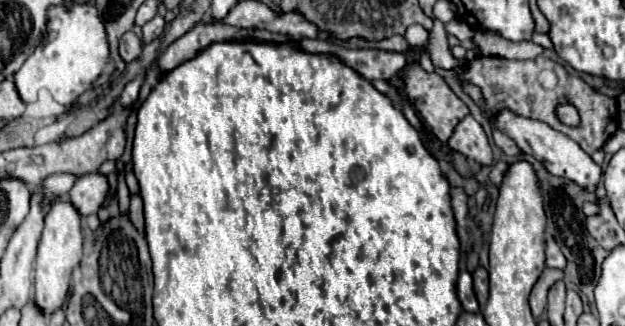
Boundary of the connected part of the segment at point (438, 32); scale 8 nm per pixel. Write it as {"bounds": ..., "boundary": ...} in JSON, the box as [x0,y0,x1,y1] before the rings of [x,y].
{"bounds":[428,19,462,73],"boundary":[[[434,19],[434,27],[430,31],[430,41],[428,41],[428,53],[432,55],[432,63],[436,67],[444,67],[444,69],[456,69],[458,73],[462,71],[462,63],[456,61],[448,49],[448,39],[446,39],[446,31],[444,31],[444,23]]]}

